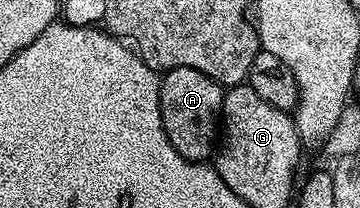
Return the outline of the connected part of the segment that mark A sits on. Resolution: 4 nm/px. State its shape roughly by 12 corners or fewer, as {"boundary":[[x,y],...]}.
{"boundary":[[178,67],[159,84],[161,121],[173,149],[212,158],[224,88]]}

